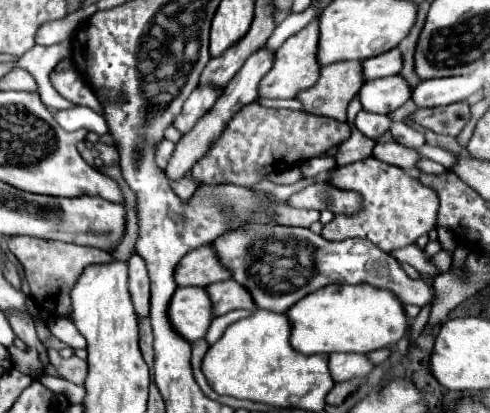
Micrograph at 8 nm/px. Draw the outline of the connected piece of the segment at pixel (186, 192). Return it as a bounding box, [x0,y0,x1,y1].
[168,178,198,200]

